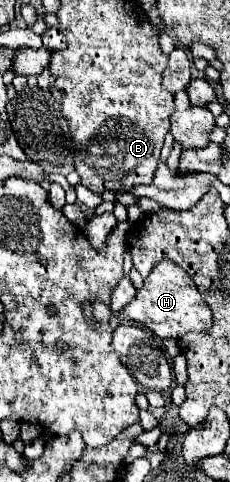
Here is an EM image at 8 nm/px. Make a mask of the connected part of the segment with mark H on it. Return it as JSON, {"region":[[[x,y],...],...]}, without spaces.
{"region":[[[162,261],[150,271],[150,275],[144,279],[142,289],[138,289],[136,297],[126,303],[122,313],[128,321],[136,321],[148,327],[162,339],[178,339],[190,331],[208,331],[212,323],[212,311],[200,301],[196,285],[192,283],[192,279],[188,279],[186,271],[182,267],[176,267],[176,263],[172,261]]]}

